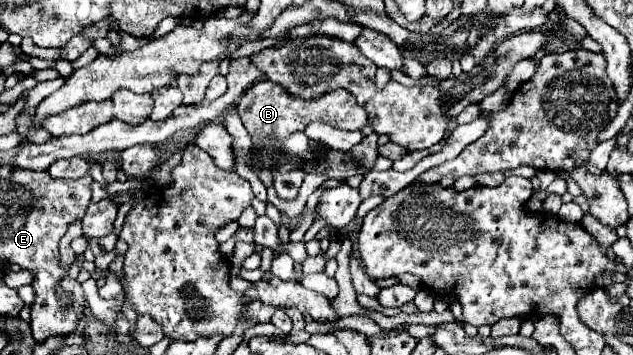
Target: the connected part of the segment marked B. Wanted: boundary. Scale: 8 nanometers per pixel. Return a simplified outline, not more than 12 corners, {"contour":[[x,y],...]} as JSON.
{"contour":[[263,79],[237,111],[253,139],[283,143],[315,119],[361,131],[367,113],[345,89],[305,101]]}

